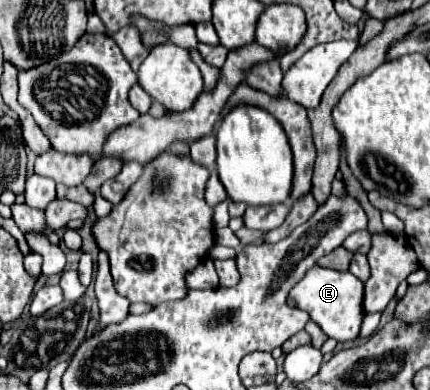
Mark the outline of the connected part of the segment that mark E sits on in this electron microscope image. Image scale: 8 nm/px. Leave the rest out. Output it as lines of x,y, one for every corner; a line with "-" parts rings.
313,267
289,293
289,299
295,301
297,307
303,307
311,315
311,319
325,331
327,337
333,337
335,341
355,341
359,337
359,329
365,319
363,309
363,297
365,287
363,281
359,281
349,271
335,271
325,267

